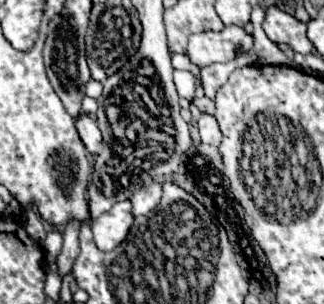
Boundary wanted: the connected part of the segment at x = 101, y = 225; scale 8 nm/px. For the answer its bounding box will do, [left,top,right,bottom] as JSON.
[92,201,134,251]

